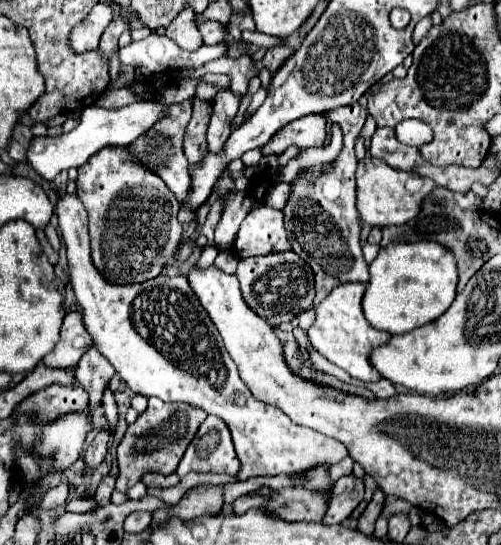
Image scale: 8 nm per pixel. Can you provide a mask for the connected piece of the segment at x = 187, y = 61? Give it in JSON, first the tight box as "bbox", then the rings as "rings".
{"bbox":[119,33,227,73],"rings":[[[151,33],[147,39],[119,49],[119,61],[131,67],[145,67],[149,73],[161,73],[167,69],[199,69],[205,63],[227,55],[227,49],[227,43],[219,43],[213,47],[203,45],[191,53],[177,47],[169,37]]]}

